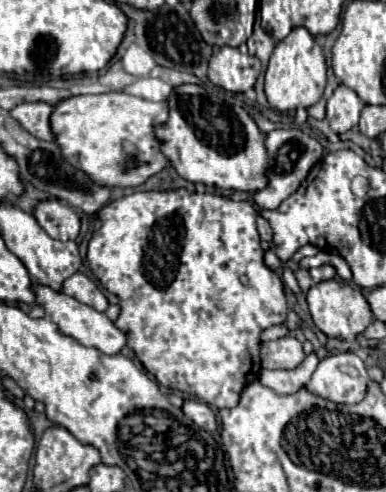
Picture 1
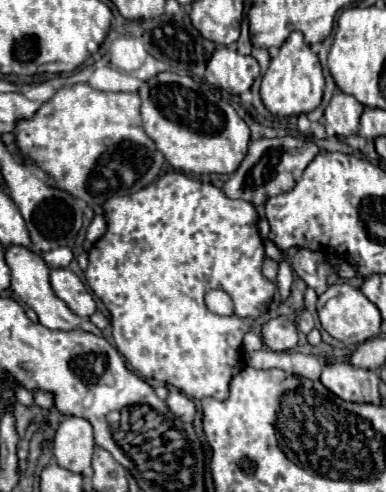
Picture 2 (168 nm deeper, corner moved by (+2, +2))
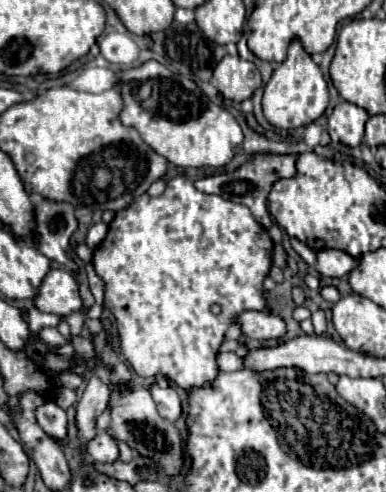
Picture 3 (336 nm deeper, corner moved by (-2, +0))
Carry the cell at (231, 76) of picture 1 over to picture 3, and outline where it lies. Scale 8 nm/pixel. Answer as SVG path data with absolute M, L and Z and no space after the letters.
M224 56L214 68L210 82L222 92L224 98L242 102L262 86L262 76L256 64L242 60L240 56Z

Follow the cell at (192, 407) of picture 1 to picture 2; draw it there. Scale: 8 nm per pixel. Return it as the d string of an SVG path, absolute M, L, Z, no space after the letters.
M170 386L168 390L170 390L170 394L168 394L168 398L166 398L166 404L168 404L170 412L172 412L176 418L184 420L184 422L192 422L194 416L196 416L196 406L194 406L194 402L192 402L188 396L184 396L180 390L172 388L172 386Z

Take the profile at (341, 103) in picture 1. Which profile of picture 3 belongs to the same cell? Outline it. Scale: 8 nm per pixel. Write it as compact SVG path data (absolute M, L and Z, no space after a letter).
M342 100L334 106L332 116L328 118L328 134L334 142L346 144L346 146L358 146L364 136L364 124L370 118L370 114L352 104Z

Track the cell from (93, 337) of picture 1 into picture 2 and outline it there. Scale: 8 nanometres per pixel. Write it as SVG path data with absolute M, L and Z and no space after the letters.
M10 244L10 246L4 248L4 260L10 268L10 290L16 292L18 298L38 314L40 322L46 328L50 328L50 330L76 330L76 328L80 328L80 330L86 330L86 332L92 332L92 334L100 334L100 330L88 318L80 318L80 316L72 314L68 310L68 306L54 296L50 280L48 280L50 270L48 270L48 264L44 262L42 256L34 254L26 246Z

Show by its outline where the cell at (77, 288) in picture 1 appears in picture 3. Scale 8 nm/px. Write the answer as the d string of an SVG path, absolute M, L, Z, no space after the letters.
M50 270L40 284L40 298L36 298L40 312L68 316L82 310L82 298L76 278L66 270Z

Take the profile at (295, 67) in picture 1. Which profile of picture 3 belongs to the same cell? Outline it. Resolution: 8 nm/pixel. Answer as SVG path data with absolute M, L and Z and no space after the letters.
M294 40L290 44L288 58L274 70L270 82L264 88L262 106L264 106L264 116L268 118L268 122L278 128L306 126L324 114L328 106L328 84L322 76L320 66L302 48L300 40Z

